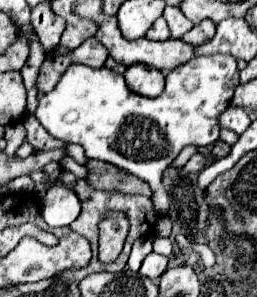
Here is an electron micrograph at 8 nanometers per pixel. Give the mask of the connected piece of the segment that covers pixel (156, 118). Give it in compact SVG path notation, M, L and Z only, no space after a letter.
M214 54L214 56L194 56L188 60L188 64L180 64L180 68L174 68L166 76L166 88L156 98L144 98L128 90L122 74L108 70L108 68L88 68L82 64L70 66L56 88L52 92L46 92L40 96L40 104L36 108L38 122L58 140L80 144L88 158L102 160L108 164L114 164L118 168L124 168L126 172L132 172L132 176L138 176L146 180L152 188L152 202L156 204L156 210L160 216L170 214L170 198L164 186L160 184L162 172L166 166L180 154L184 146L210 146L218 140L218 118L228 108L234 88L240 84L238 80L238 66L232 56L226 54Z

